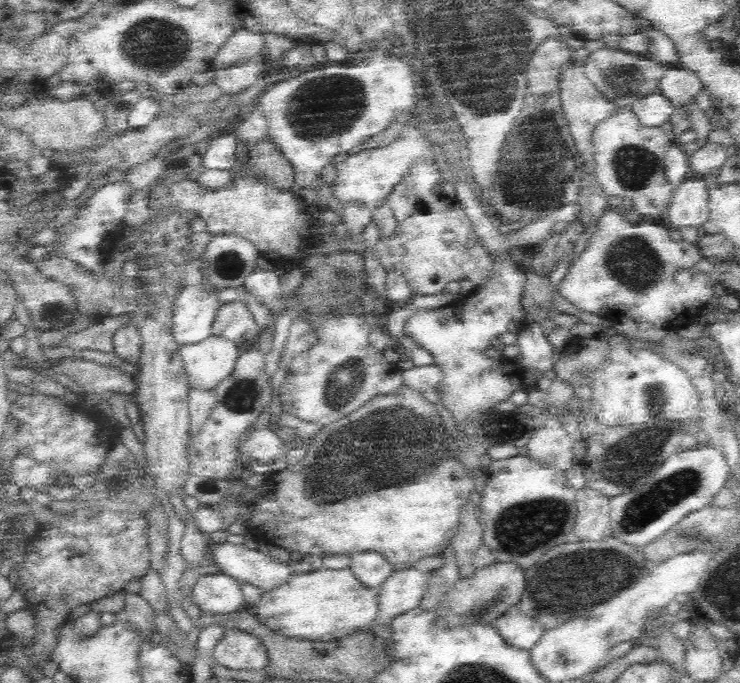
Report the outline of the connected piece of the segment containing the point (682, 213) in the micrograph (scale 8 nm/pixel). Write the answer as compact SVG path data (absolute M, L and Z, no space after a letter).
M688 176L676 190L668 206L670 226L704 226L710 216L708 188L704 178Z

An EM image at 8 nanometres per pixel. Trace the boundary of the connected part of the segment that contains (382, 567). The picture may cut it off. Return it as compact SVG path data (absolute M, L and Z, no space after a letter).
M360 552L350 558L350 570L366 588L380 588L396 570L378 552Z

